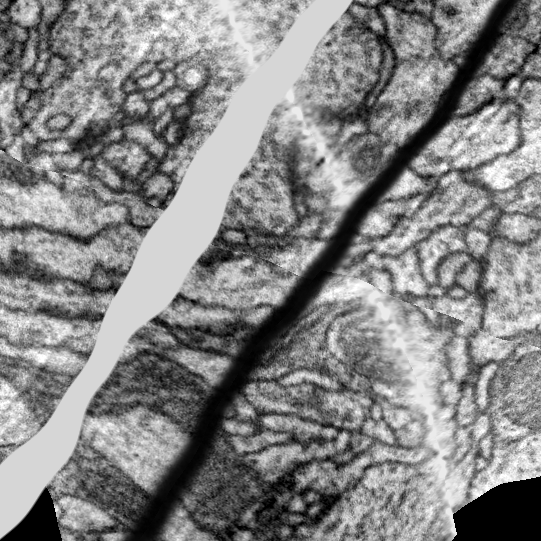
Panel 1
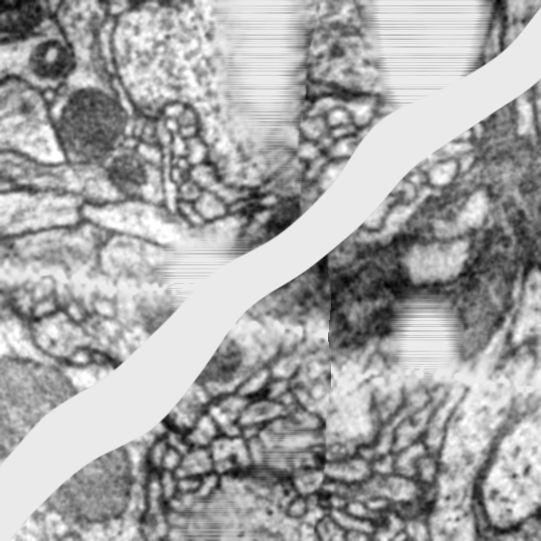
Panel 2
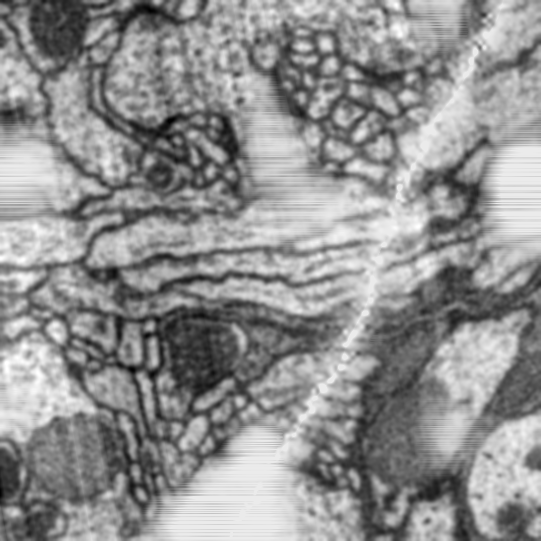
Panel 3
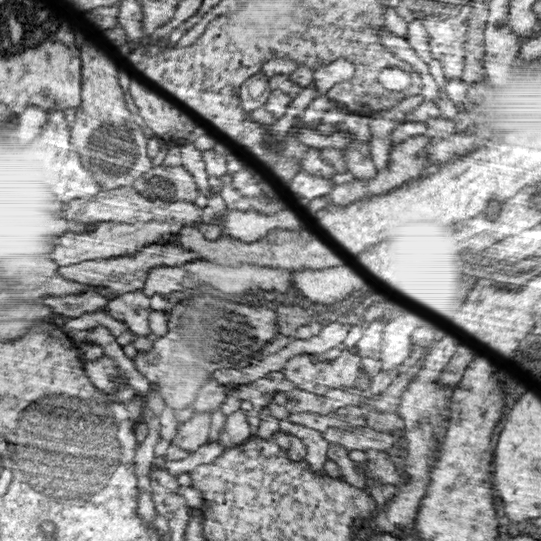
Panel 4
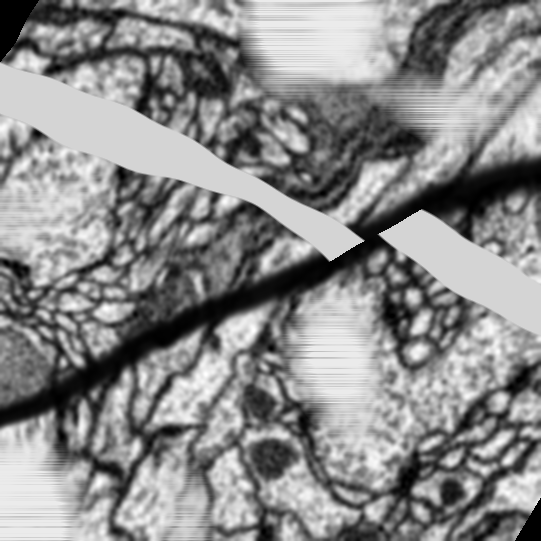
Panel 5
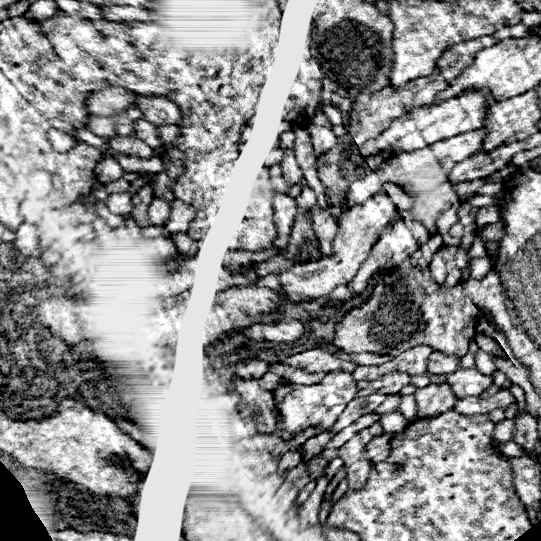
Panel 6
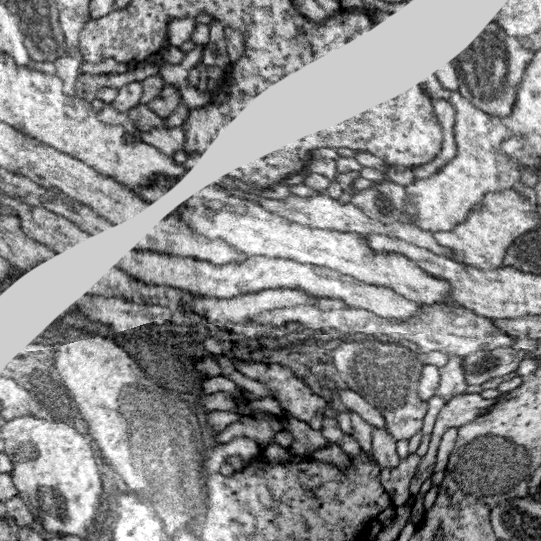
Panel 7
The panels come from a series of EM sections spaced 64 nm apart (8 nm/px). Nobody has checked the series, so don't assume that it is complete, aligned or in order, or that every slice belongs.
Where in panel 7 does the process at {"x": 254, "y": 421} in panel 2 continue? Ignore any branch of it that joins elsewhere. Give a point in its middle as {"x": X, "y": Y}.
{"x": 302, "y": 404}

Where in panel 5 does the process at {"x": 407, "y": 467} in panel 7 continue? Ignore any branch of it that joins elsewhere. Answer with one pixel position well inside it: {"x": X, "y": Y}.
{"x": 47, "y": 302}

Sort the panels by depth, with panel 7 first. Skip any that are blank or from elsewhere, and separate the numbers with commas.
7, 3, 1, 5, 4, 6, 2

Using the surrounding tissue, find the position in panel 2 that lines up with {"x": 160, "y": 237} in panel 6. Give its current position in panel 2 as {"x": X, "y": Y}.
{"x": 322, "y": 163}

